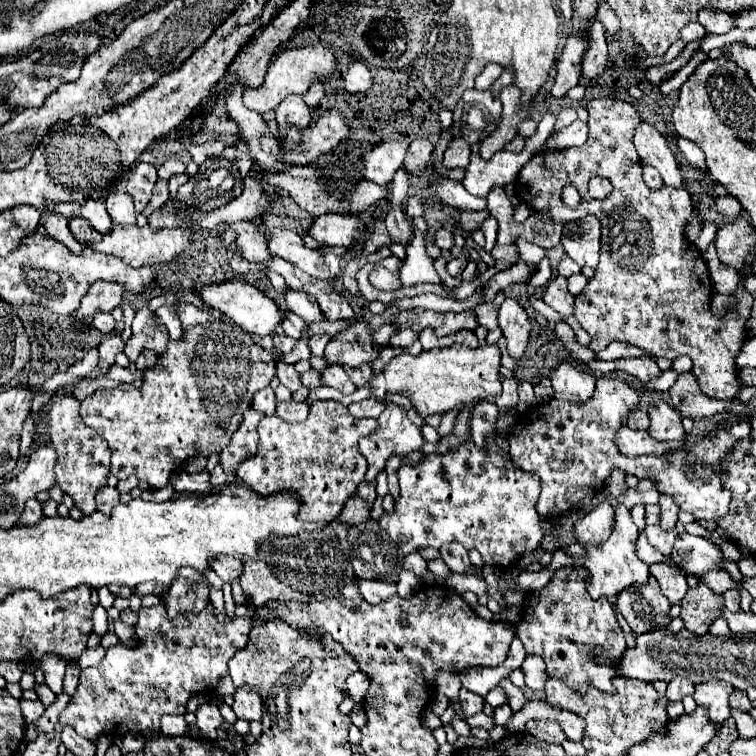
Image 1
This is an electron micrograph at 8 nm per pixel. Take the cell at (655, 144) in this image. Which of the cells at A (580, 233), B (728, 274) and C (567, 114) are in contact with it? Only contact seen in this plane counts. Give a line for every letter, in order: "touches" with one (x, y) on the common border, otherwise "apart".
A: apart
B: apart
C: apart

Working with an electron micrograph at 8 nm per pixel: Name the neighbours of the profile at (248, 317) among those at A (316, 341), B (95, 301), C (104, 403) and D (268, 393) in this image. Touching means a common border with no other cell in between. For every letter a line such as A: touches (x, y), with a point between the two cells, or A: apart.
A: apart
B: apart
C: touches (239, 326)
D: apart

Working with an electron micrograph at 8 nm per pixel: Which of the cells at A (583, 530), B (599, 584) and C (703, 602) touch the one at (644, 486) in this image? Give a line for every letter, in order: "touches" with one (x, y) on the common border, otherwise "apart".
A: touches (610, 501)
B: touches (624, 505)
C: apart

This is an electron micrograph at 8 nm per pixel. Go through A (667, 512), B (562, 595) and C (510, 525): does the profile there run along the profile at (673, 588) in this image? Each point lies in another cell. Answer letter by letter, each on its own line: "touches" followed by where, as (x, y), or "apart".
A: apart
B: apart
C: apart

